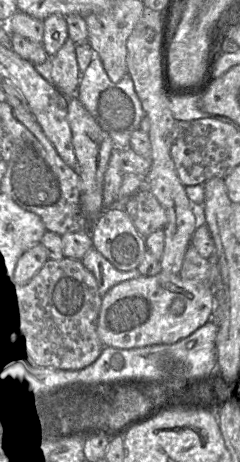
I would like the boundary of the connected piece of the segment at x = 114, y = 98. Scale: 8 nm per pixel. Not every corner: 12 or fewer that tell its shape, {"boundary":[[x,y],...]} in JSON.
{"boundary":[[95,56],[77,97],[115,149],[145,117],[129,75]]}

